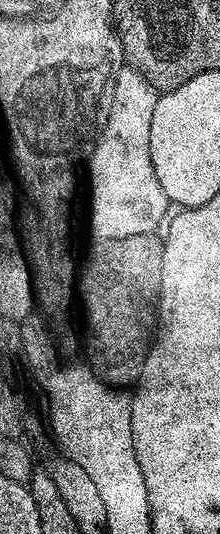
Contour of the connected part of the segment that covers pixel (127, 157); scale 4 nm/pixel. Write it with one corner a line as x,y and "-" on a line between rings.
121,66
116,71
114,94
110,102
108,117
104,119
104,126
100,129
100,137
96,140
96,146
92,149
92,155
86,161
86,176
88,172
88,228
92,231
91,239
93,241
125,238
134,234
146,234
147,232
155,233
159,229
159,224
161,223
161,227
169,215
168,208
170,209
170,201
166,198
166,194
162,190
162,185
159,184
158,178
154,174
154,166
150,162
150,117
154,114
157,95
156,89
150,86
150,82
146,82
146,78
142,78
142,74
138,74
138,70

